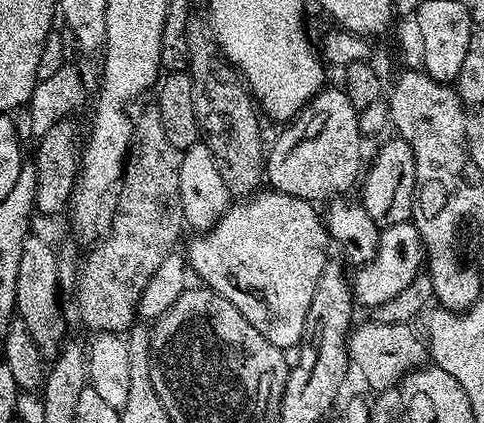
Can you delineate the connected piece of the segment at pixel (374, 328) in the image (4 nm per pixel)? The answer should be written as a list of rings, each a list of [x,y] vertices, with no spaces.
[[[359,322],[351,330],[348,340],[350,361],[355,372],[366,378],[370,387],[375,387],[375,392],[386,393],[390,386],[401,384],[402,380],[414,370],[423,366],[428,359],[428,343],[421,334],[413,331],[410,323],[370,323]]]

